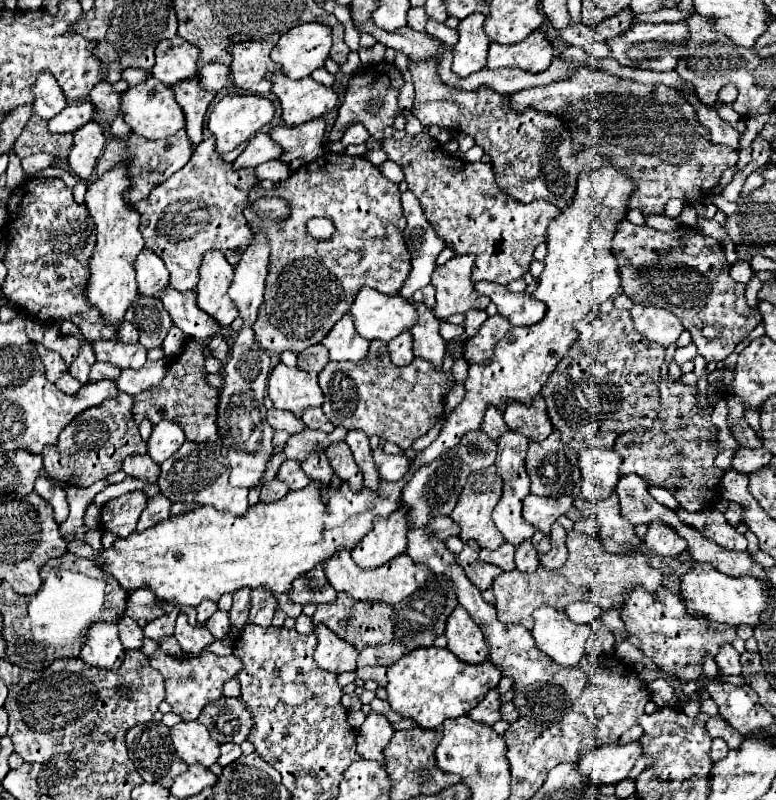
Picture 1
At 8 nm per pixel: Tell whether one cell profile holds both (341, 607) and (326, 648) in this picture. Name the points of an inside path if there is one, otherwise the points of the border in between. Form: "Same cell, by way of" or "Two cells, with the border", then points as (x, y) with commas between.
Two cells, with the border (314, 623), (325, 624), (336, 636), (339, 636), (342, 640), (345, 640), (348, 644), (354, 646), (354, 648), (359, 649)

